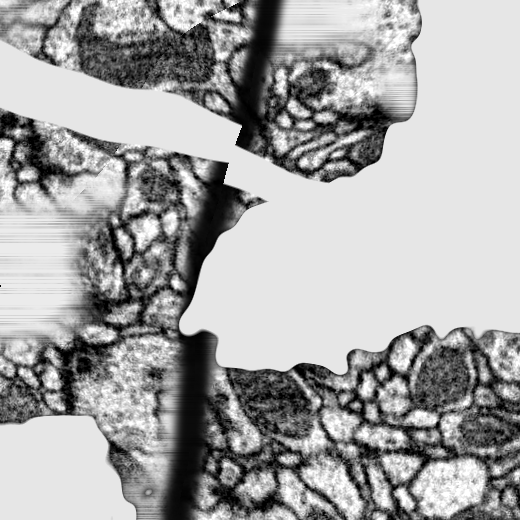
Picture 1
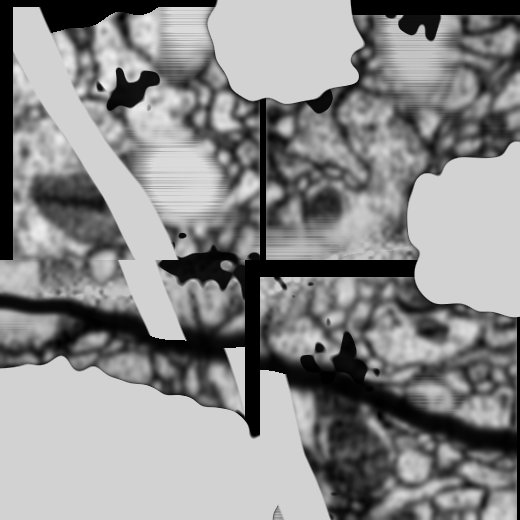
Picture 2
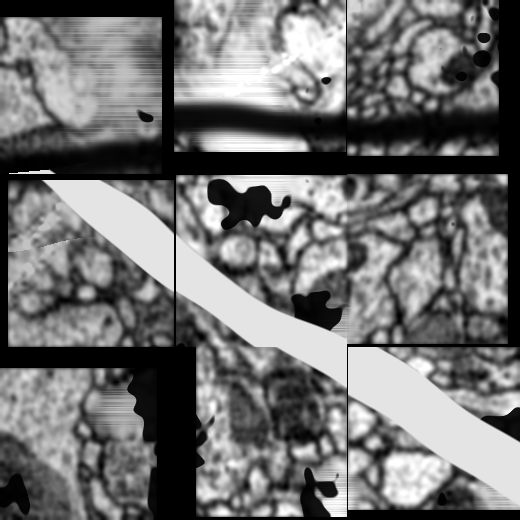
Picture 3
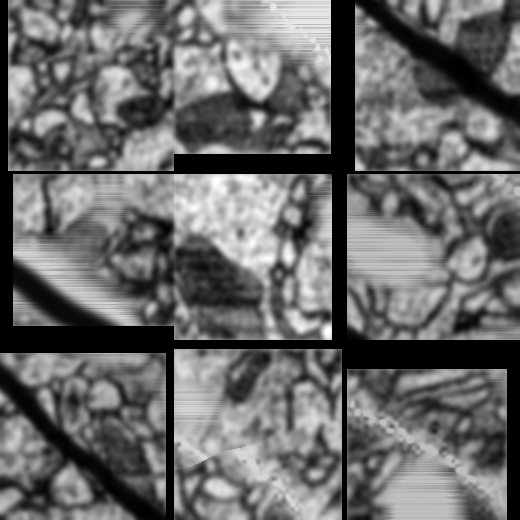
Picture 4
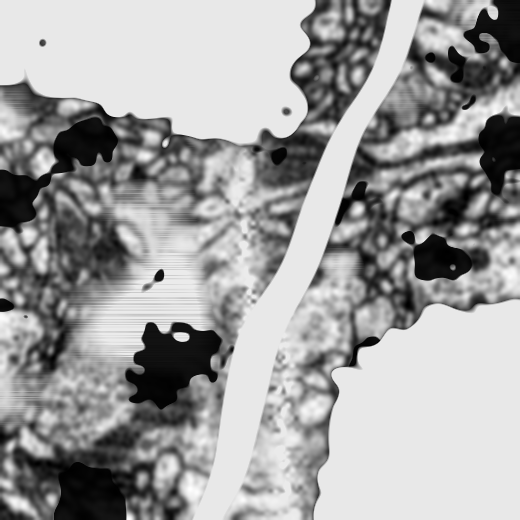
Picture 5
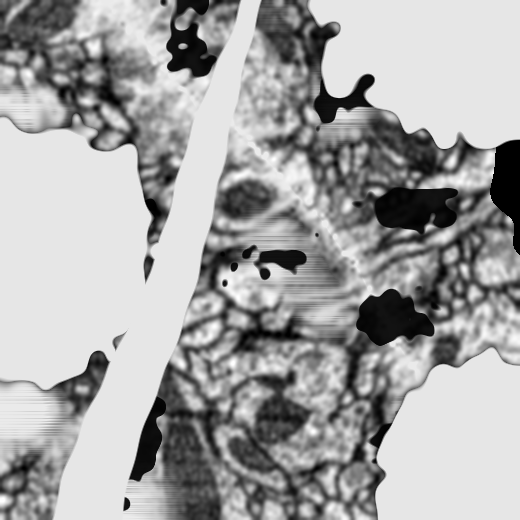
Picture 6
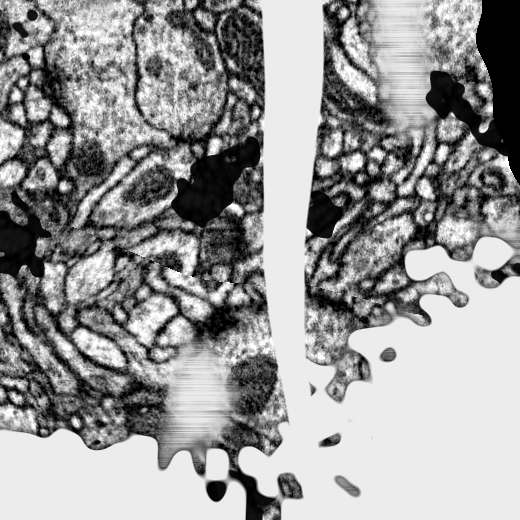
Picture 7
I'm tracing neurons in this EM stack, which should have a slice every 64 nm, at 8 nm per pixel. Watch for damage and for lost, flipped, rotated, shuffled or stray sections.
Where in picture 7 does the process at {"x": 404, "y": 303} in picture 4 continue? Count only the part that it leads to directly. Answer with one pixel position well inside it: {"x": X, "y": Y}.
{"x": 182, "y": 331}

